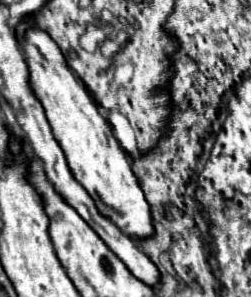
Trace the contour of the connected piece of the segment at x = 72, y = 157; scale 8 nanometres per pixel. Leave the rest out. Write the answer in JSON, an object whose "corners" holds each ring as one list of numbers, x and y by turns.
{"corners":[[30,29,30,33,26,33,26,37,22,37,18,43,30,69,32,89,46,111,52,133,64,151,74,179,88,191,98,211,108,217,124,235,130,239,152,237,154,225,150,205,132,171,130,159,114,137,110,123,100,115,88,89,66,67,58,45,50,39,48,33,42,33,40,29]]}

